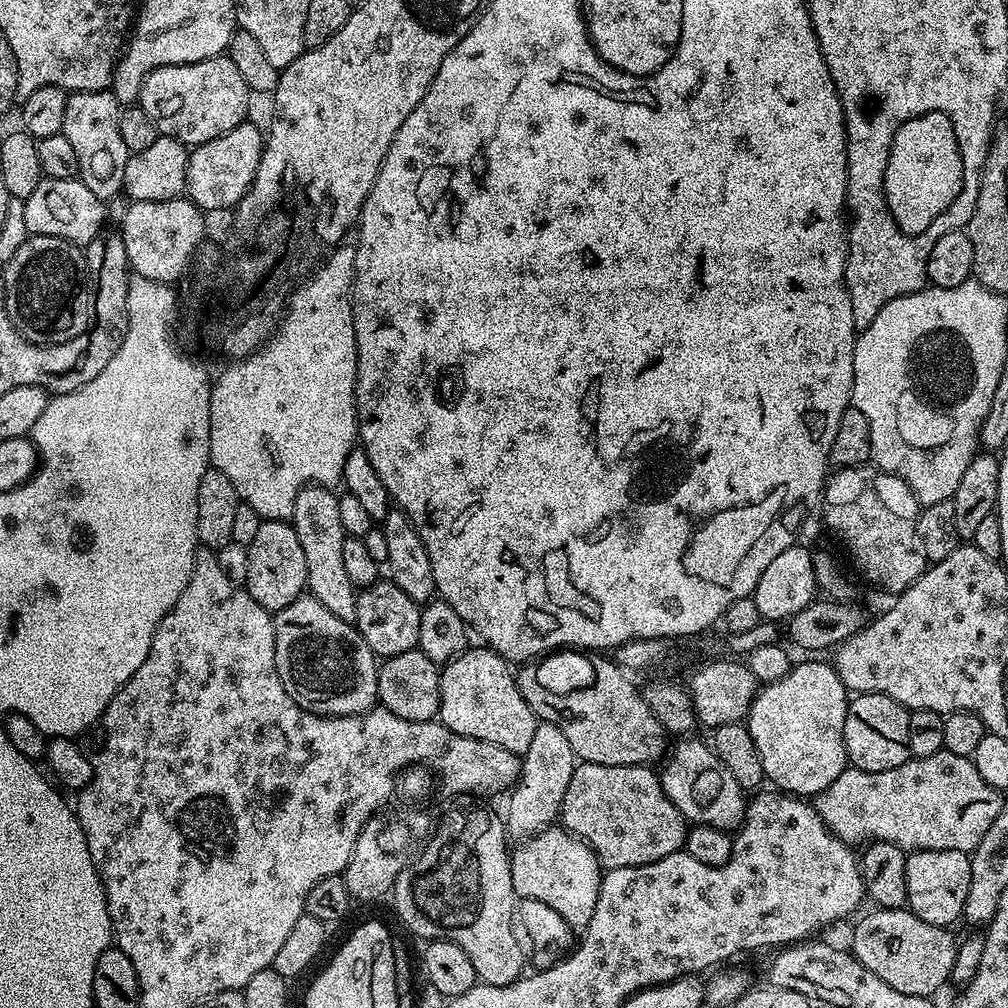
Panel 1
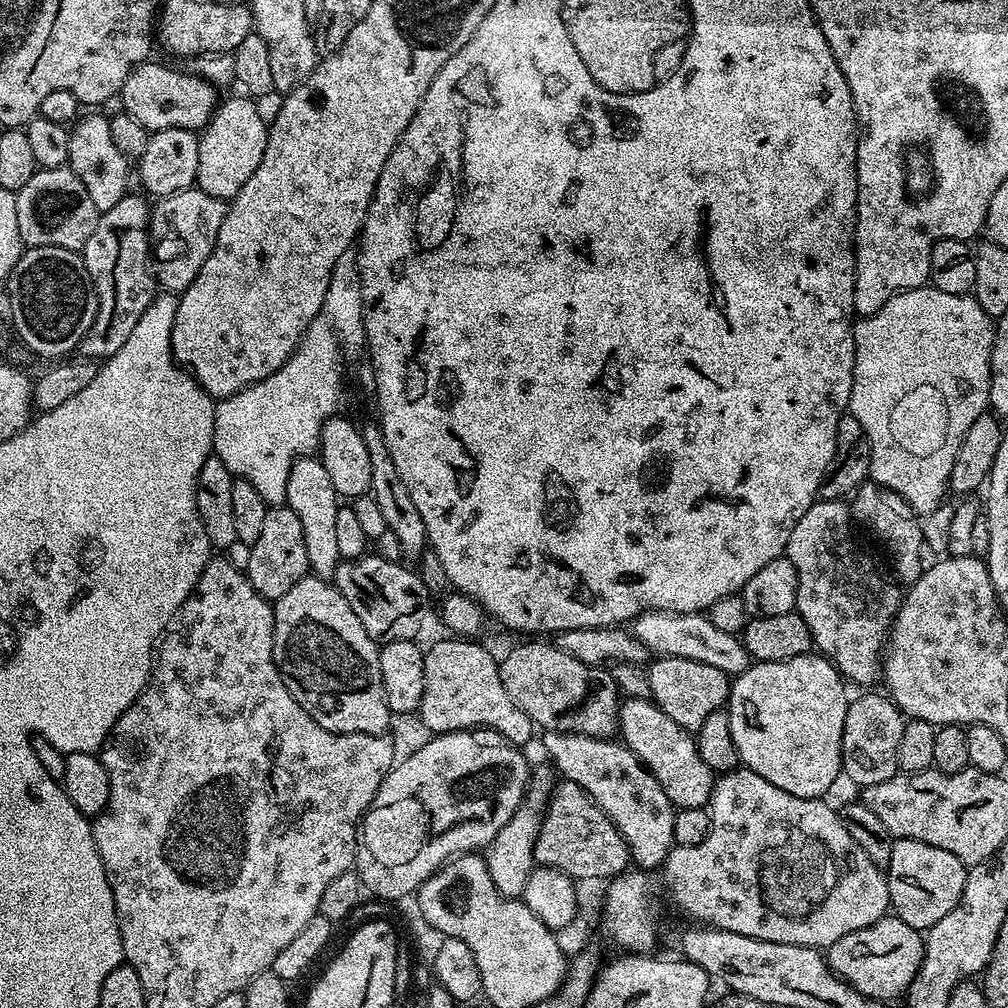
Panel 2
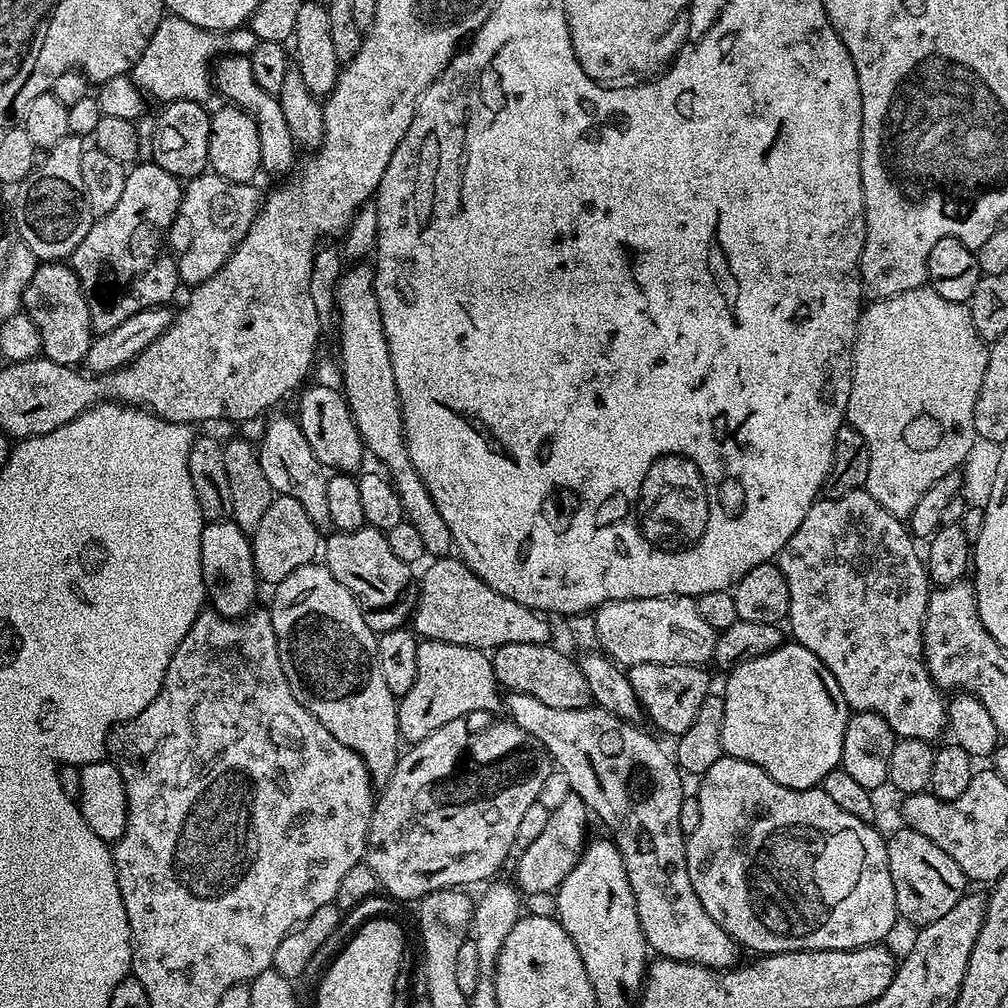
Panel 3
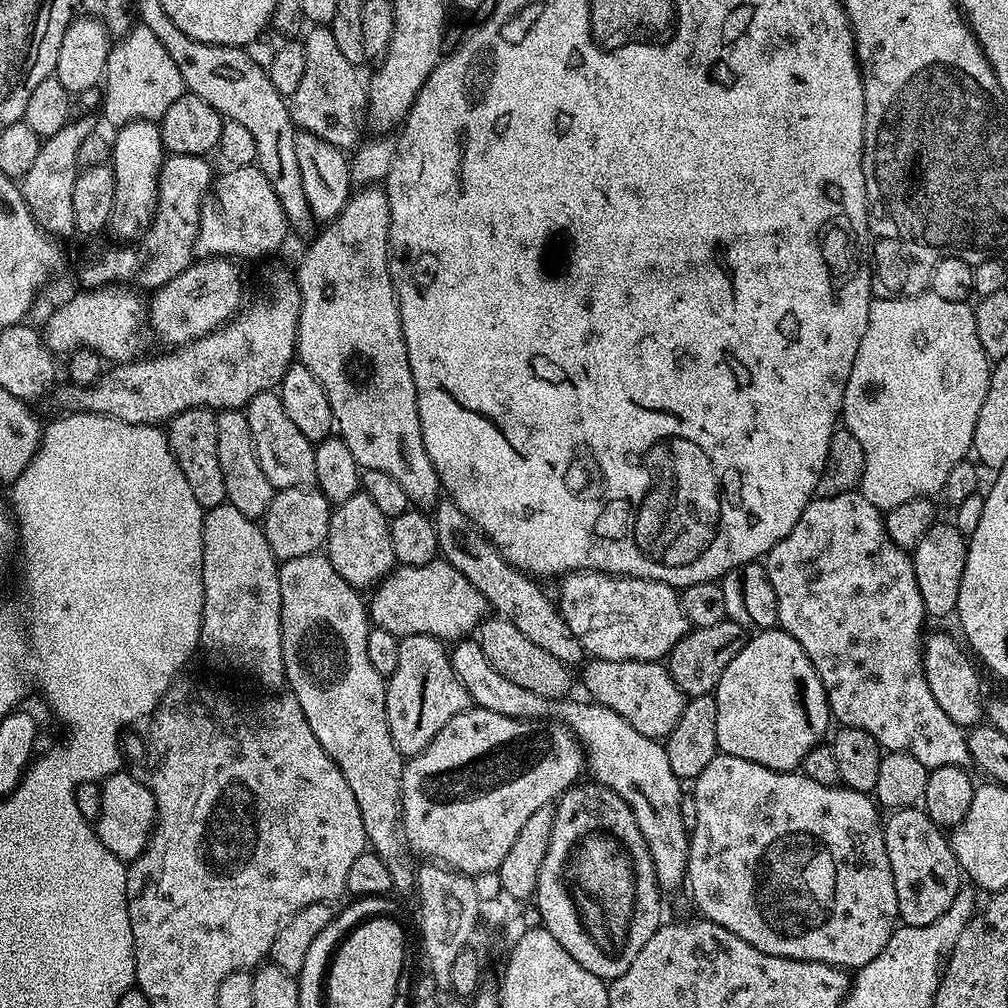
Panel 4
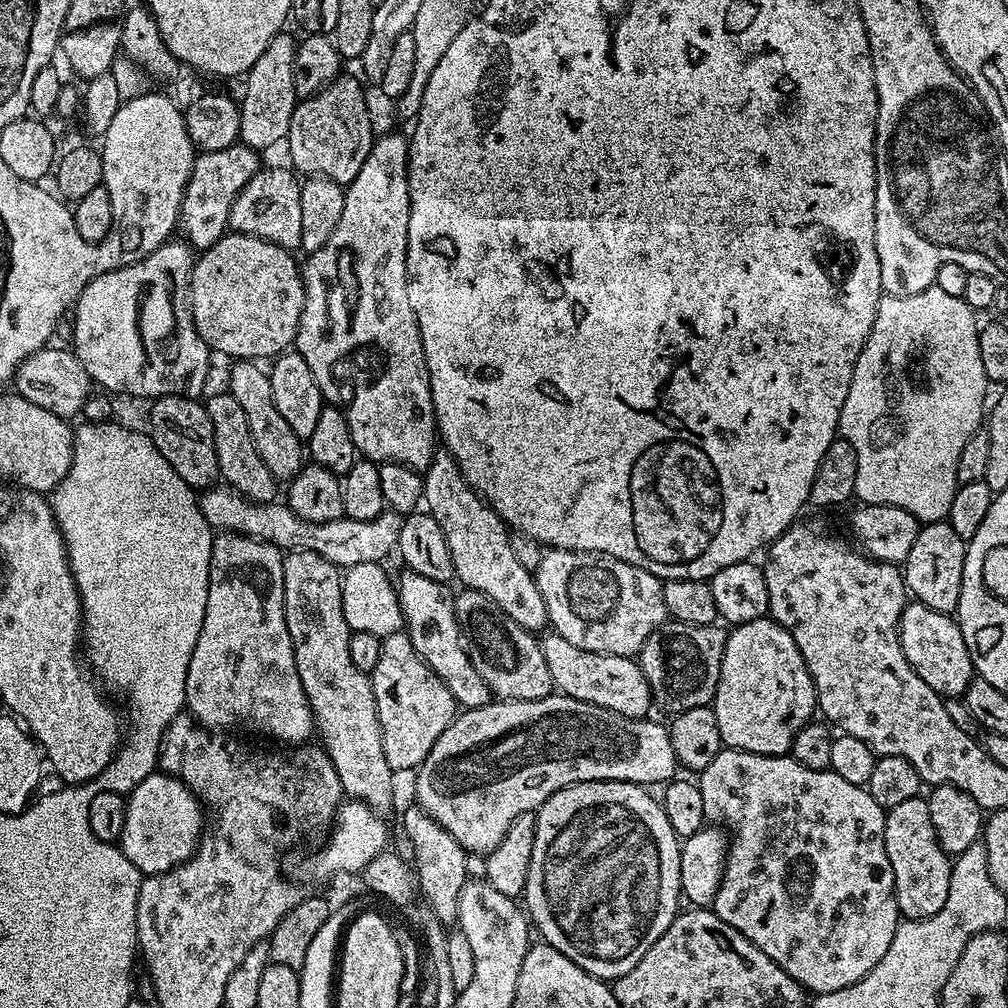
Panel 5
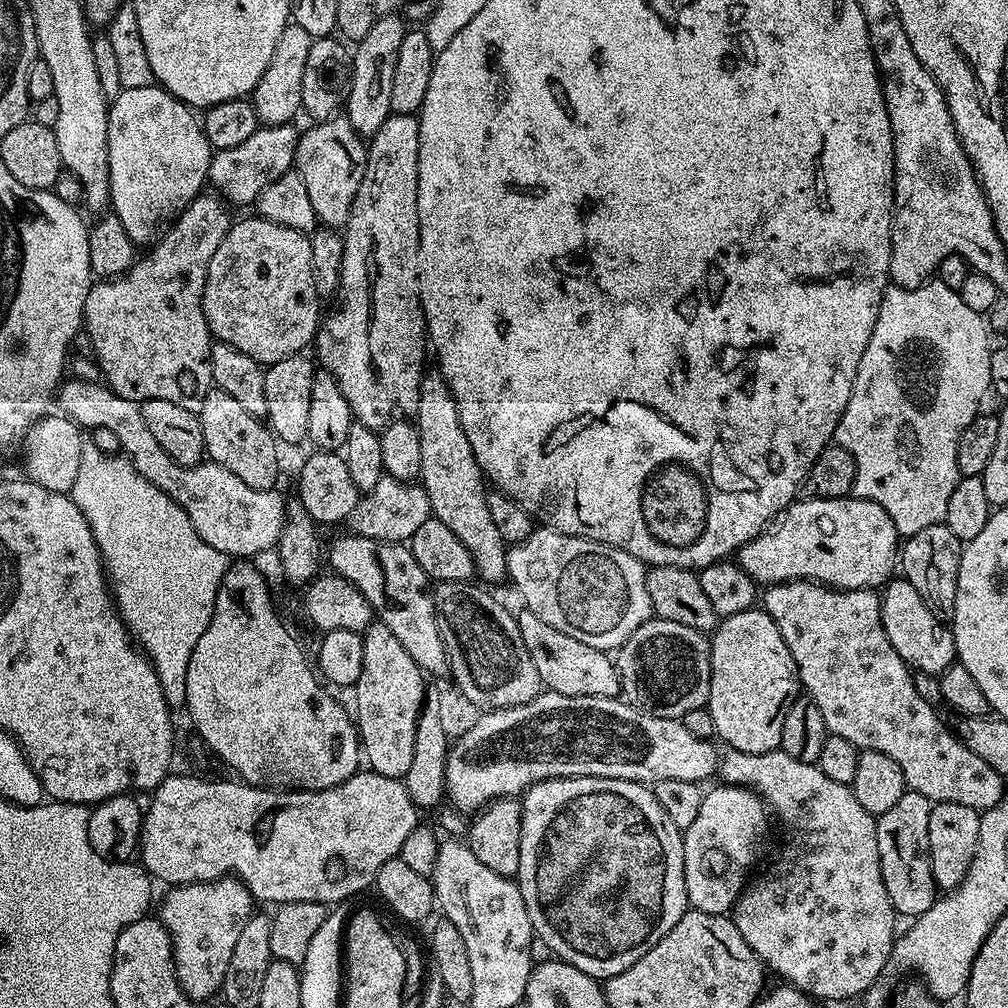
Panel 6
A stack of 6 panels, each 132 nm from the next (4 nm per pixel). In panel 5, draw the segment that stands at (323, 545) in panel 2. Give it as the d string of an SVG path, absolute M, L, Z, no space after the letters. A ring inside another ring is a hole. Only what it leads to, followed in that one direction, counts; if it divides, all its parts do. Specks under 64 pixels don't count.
M236 360L233 365L228 372L226 388L246 414L246 422L250 426L254 446L258 450L262 462L266 462L266 470L270 470L270 474L276 477L277 481L291 481L292 477L297 476L306 463L305 445L298 438L298 434L294 434L294 430L290 430L286 418L282 418L282 414L278 414L278 406L274 406L274 393L270 390L268 372L260 369L261 365L251 360Z

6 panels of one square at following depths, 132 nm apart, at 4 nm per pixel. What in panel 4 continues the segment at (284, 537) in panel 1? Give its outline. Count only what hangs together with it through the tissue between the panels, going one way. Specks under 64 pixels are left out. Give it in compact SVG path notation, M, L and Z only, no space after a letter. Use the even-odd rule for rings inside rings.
M282 488L273 495L270 506L262 518L262 527L266 534L266 542L270 542L270 550L276 555L277 561L283 562L290 558L302 558L311 552L319 553L328 539L328 527L334 511L333 505L321 494L319 488Z

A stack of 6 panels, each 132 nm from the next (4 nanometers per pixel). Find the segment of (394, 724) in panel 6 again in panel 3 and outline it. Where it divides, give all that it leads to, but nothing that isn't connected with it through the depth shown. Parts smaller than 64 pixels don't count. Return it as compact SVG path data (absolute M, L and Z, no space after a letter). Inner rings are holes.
M421 639L418 643L418 674L414 677L414 684L406 690L404 696L399 697L396 705L398 726L401 737L405 741L415 742L434 734L446 722L463 720L471 717L471 712L496 712L502 708L502 689L496 682L496 675L492 669L492 658L487 651L470 646L458 646L441 640Z

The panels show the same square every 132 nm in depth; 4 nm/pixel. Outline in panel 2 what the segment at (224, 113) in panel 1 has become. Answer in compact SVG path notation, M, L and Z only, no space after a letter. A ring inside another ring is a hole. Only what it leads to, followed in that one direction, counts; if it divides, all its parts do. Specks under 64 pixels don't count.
M152 63L138 65L126 78L119 94L124 103L124 112L140 122L149 133L161 132L167 128L203 130L216 111L217 85L191 71L179 72L176 68Z

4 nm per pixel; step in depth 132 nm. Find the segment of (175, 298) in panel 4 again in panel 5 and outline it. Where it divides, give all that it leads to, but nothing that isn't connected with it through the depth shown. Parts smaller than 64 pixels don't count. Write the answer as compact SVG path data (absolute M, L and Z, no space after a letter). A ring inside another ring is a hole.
M229 231L218 242L214 242L214 246L203 249L195 257L192 265L192 277L188 283L188 305L192 307L192 321L194 326L198 330L200 337L208 343L209 349L213 353L221 352L224 356L232 356L236 360L251 360L253 362L263 361L263 356L267 358L275 358L280 355L281 352L291 349L293 347L296 331L300 325L300 319L302 318L302 306L304 305L304 277L302 275L301 265L296 264L296 260L291 251L282 246L278 246L274 242L269 240L263 240L257 236L251 236L250 234L242 234L241 232Z

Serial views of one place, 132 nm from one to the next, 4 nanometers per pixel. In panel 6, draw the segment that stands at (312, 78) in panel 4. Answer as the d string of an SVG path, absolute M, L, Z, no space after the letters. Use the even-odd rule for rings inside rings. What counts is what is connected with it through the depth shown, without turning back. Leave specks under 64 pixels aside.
M337 114L331 120L322 120L308 127L312 128L300 132L294 168L300 173L302 182L306 182L317 221L325 228L340 230L348 223L358 186L362 186L364 172L368 169L368 149L347 115Z

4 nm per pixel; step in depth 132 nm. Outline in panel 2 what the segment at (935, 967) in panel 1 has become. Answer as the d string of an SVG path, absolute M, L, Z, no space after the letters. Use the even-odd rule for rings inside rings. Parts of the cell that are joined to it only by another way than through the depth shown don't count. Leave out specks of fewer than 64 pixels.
M886 914L878 922L838 938L826 949L826 959L833 972L869 1000L891 1002L907 993L924 957L924 936L906 926L895 914Z

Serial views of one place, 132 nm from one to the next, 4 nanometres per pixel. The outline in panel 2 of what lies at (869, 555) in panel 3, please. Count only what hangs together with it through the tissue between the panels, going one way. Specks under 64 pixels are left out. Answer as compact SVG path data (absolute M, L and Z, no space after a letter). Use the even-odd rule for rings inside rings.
M817 499L810 510L806 510L802 518L798 518L798 526L790 530L790 538L784 550L788 560L794 562L794 568L798 570L796 611L800 613L806 626L810 626L813 645L835 664L845 681L852 683L853 680L856 684L872 686L882 676L882 653L900 609L902 588L895 579L887 580L876 569L875 562L862 549L856 548L852 528L854 529L852 510L844 500Z

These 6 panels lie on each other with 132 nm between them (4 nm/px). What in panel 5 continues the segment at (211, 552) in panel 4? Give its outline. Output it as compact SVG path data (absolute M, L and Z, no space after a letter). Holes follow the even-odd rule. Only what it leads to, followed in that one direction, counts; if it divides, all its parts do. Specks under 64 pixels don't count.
M221 531L212 537L212 553L210 554L210 582L206 594L206 618L202 618L202 634L198 634L198 642L194 646L194 654L190 654L190 666L186 670L187 711L204 727L213 730L236 730L232 728L253 728L264 736L273 736L276 740L285 740L285 745L300 746L314 736L316 719L312 716L310 702L306 698L306 690L302 690L302 678L298 678L298 666L294 662L294 646L290 642L290 630L286 630L286 614L284 613L284 569L285 553L281 549L267 544L265 540L256 540L252 536L243 536L240 532Z

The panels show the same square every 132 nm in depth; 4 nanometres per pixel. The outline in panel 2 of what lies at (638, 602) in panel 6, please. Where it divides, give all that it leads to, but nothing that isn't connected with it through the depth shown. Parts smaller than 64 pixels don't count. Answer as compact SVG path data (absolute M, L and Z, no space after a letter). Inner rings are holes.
M643 612L631 621L630 630L649 648L651 653L661 656L690 658L694 662L706 662L708 666L718 666L718 670L727 672L735 678L747 670L750 657L743 639L737 634L726 634L718 630L707 615L698 612Z

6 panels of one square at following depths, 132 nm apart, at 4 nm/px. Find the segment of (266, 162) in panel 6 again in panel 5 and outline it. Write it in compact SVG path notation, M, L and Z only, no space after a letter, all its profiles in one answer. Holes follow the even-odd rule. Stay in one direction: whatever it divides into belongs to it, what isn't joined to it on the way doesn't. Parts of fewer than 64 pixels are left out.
M239 142L231 144L226 150L214 150L213 152L200 152L195 157L193 168L190 170L189 181L186 182L184 197L181 200L180 216L178 223L178 232L184 236L193 249L203 250L214 246L214 242L218 242L229 231L228 218L230 210L234 204L234 198L238 196L242 190L242 186L246 186L246 182L250 182L250 178L254 178L254 174L260 171L262 161L260 161L261 153L254 148L248 148L245 144Z

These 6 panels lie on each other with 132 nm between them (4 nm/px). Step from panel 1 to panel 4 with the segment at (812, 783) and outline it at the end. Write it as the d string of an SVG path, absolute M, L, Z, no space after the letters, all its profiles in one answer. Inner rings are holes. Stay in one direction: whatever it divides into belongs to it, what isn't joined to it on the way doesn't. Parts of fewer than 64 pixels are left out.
M779 627L771 628L769 632L757 632L749 638L746 646L738 650L738 658L726 666L726 674L722 674L714 695L718 706L719 751L725 756L758 762L758 766L766 766L775 772L797 771L806 754L829 735L828 724L833 723L828 695L822 686L822 678L818 678L818 670L814 670L806 650L798 646L789 632Z

